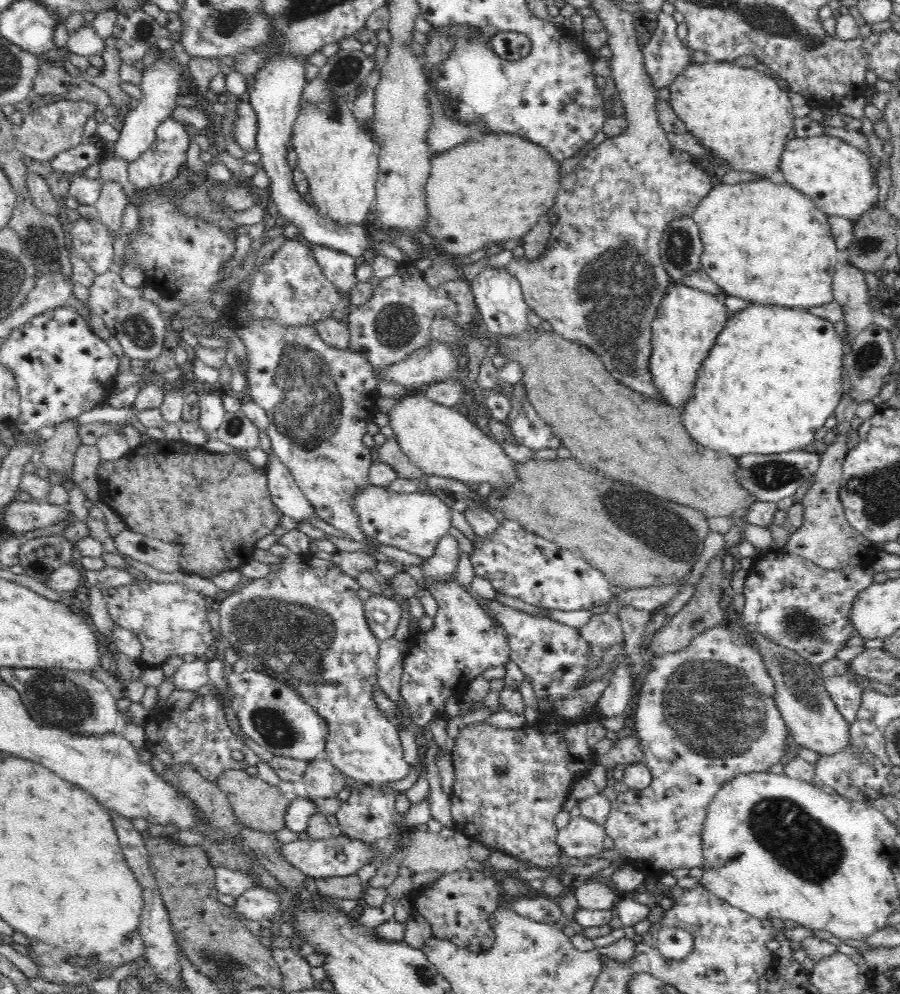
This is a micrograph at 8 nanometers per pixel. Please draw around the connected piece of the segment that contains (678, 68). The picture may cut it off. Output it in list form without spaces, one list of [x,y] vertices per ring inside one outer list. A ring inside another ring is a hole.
[[[661,11],[652,38],[641,49],[645,70],[657,92],[670,86],[693,62],[687,44],[676,34],[676,26],[674,16]]]

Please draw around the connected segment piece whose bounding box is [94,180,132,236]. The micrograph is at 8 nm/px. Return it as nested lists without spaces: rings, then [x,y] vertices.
[[[106,180],[102,183],[101,195],[95,202],[97,214],[114,236],[120,234],[120,228],[126,209],[130,209],[131,200],[126,196],[126,190],[116,180]]]

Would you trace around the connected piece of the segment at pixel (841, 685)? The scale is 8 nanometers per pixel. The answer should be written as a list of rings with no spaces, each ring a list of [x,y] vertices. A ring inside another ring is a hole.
[[[847,674],[824,678],[823,685],[844,720],[848,724],[853,723],[857,718],[858,710],[860,710],[862,690],[865,688],[852,682]]]

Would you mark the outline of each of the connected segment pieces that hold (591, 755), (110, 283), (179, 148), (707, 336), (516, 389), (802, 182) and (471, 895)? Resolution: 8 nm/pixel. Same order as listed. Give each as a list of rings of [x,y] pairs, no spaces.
[[[544,708],[538,720],[532,726],[525,724],[521,728],[500,728],[494,724],[488,724],[486,720],[479,722],[472,722],[467,726],[464,726],[456,738],[452,738],[449,751],[451,760],[454,765],[454,784],[452,784],[452,793],[450,797],[450,812],[453,820],[453,829],[459,830],[462,834],[470,836],[472,840],[484,844],[489,850],[498,850],[515,858],[522,862],[527,862],[529,867],[538,867],[552,869],[554,866],[558,866],[562,851],[557,845],[558,828],[556,828],[556,814],[562,812],[564,808],[564,802],[571,798],[571,792],[573,785],[587,777],[588,772],[598,764],[599,760],[596,756],[596,744],[605,740],[610,732],[607,730],[606,725],[602,722],[602,715],[596,713],[586,713],[582,718],[576,720],[570,720],[570,718],[564,718],[554,716],[553,708]]]
[[[118,270],[96,275],[89,288],[88,306],[103,318],[110,334],[118,339],[124,354],[130,359],[146,362],[161,355],[170,328],[168,317],[160,311],[156,301],[144,299],[143,287],[127,285]]]
[[[168,118],[160,124],[156,134],[156,144],[128,165],[128,178],[136,189],[148,190],[176,178],[179,164],[186,160],[186,151],[191,141],[182,124]]]
[[[670,282],[665,295],[657,304],[652,327],[650,367],[658,389],[669,406],[680,408],[691,395],[693,380],[701,362],[712,348],[730,313],[723,297],[702,292],[682,283]]]
[[[521,382],[512,385],[510,394],[512,408],[508,422],[516,442],[534,452],[542,448],[558,449],[562,445],[561,440],[552,434],[550,427],[527,401]]]
[[[822,134],[790,140],[781,156],[780,171],[786,183],[806,194],[828,216],[860,220],[878,202],[876,170],[867,155],[840,137]]]
[[[456,870],[444,874],[431,885],[410,892],[412,910],[422,913],[432,925],[433,937],[445,938],[472,954],[485,954],[495,944],[489,916],[499,907],[501,894],[498,884],[478,870]]]

